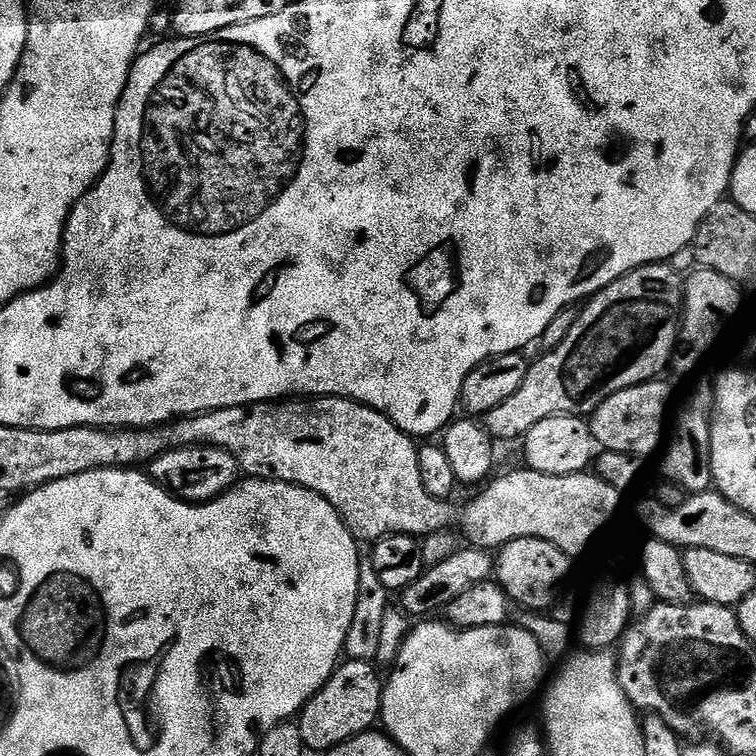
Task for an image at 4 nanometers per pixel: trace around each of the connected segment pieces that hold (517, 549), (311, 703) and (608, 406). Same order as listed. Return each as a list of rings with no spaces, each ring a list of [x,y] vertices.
[[[518,538],[499,549],[494,560],[494,576],[513,605],[524,610],[544,610],[567,578],[568,564],[569,557],[558,546],[542,538]]]
[[[345,659],[337,667],[336,673],[328,679],[326,686],[322,686],[322,690],[318,690],[318,694],[314,694],[307,700],[303,710],[298,713],[298,723],[305,749],[312,751],[313,748],[316,752],[328,754],[339,744],[344,744],[356,736],[361,736],[363,732],[373,731],[377,727],[380,719],[380,703],[382,702],[384,685],[382,676],[379,676],[376,670],[378,671],[377,665],[367,660]]]
[[[660,378],[643,380],[629,388],[618,390],[610,394],[605,400],[596,405],[590,416],[592,439],[603,451],[617,452],[618,454],[634,454],[645,458],[651,457],[651,452],[661,447],[666,439],[666,421],[670,416],[670,400],[668,404],[668,388]]]

